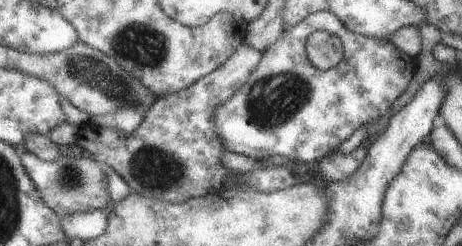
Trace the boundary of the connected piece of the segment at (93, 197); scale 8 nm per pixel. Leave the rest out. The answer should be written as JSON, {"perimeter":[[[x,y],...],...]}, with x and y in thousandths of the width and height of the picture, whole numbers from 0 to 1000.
{"perimeter":[[[61,618],[43,638],[54,707],[67,728],[89,813],[132,882],[147,862],[175,862],[193,846],[223,846],[238,809],[229,715],[219,695],[216,663],[197,646],[160,646],[132,634],[115,659],[93,659]]]}

